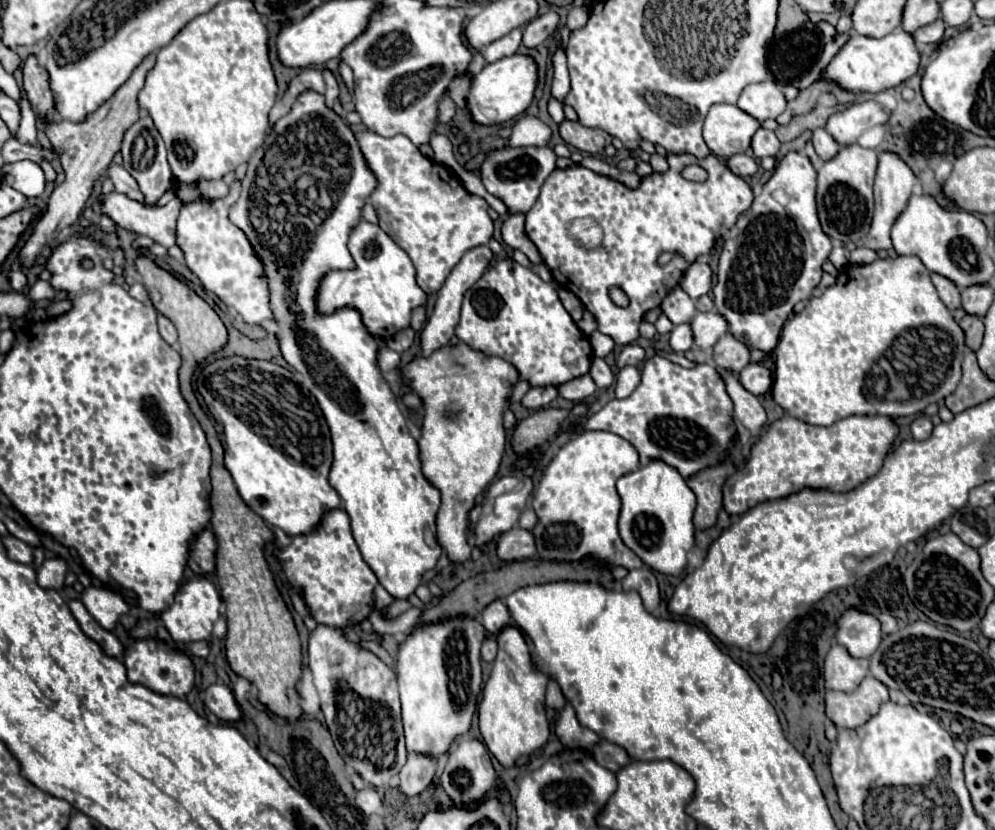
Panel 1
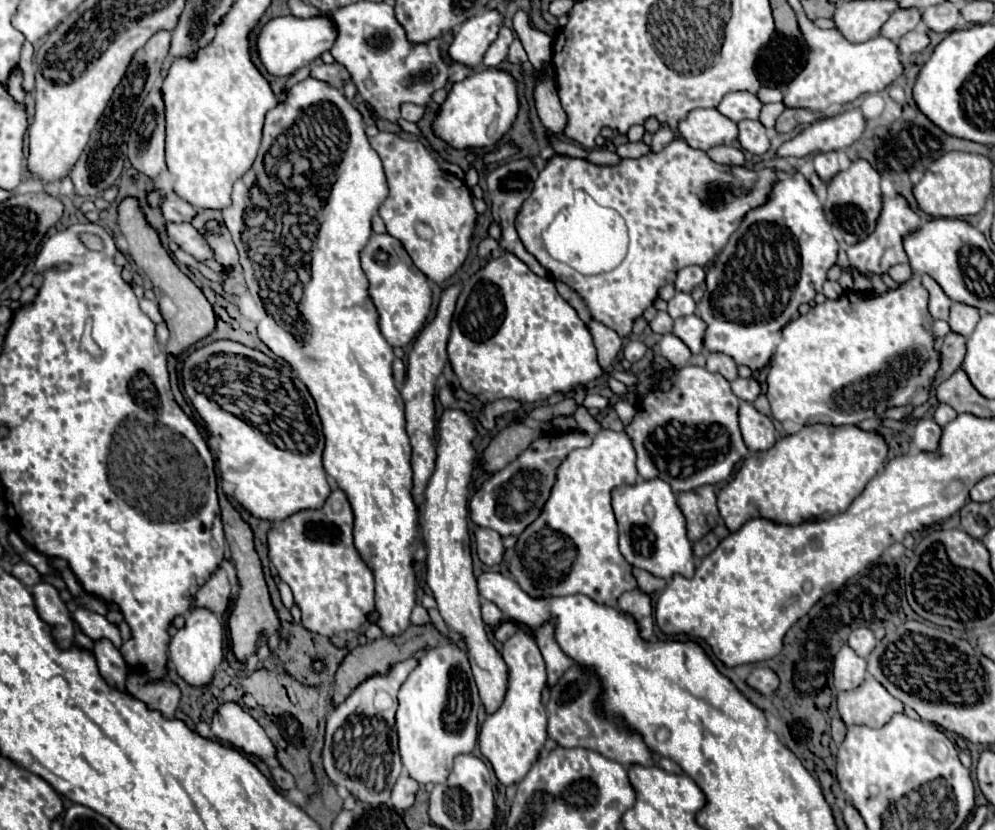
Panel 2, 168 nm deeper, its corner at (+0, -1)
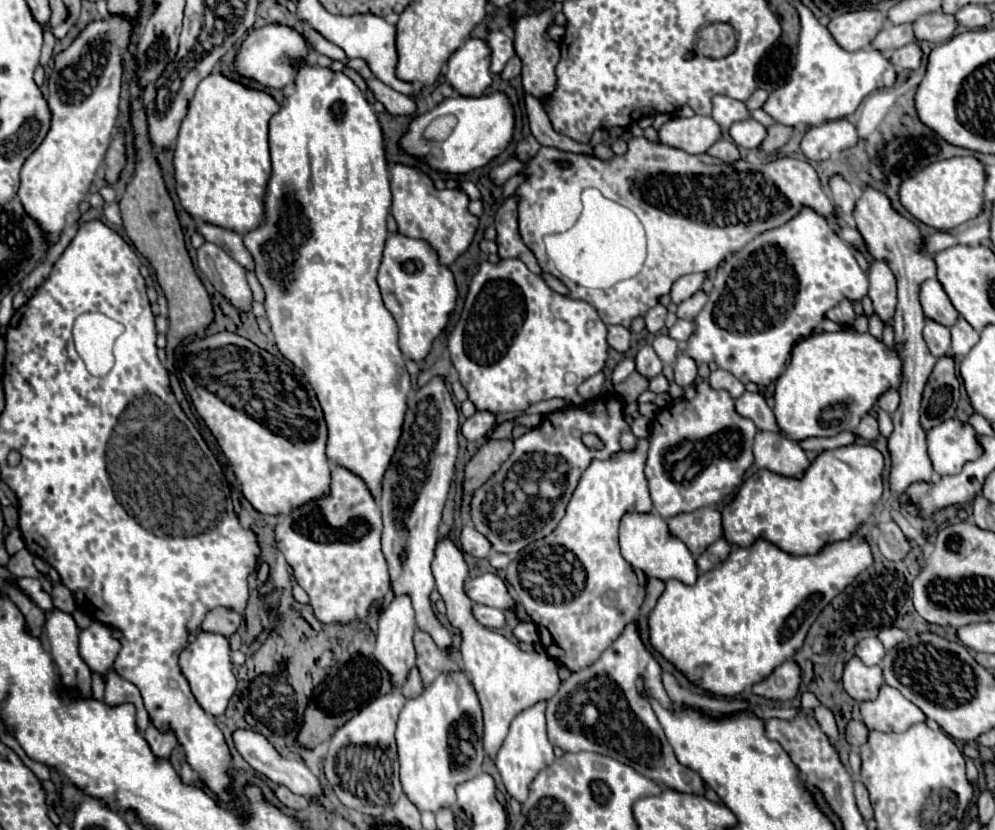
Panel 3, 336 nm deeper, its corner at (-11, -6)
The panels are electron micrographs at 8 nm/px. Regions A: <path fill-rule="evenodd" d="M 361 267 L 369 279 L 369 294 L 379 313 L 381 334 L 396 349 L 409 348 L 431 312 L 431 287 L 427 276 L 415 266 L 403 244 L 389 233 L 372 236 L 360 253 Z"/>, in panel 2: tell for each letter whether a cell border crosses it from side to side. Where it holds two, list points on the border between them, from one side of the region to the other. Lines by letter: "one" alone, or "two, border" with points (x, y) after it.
A: one

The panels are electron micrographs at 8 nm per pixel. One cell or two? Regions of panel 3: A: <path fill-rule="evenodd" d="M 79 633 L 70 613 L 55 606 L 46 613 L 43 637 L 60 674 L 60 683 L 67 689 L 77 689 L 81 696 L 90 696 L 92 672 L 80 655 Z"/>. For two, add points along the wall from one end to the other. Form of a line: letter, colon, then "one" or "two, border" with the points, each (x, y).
A: one

